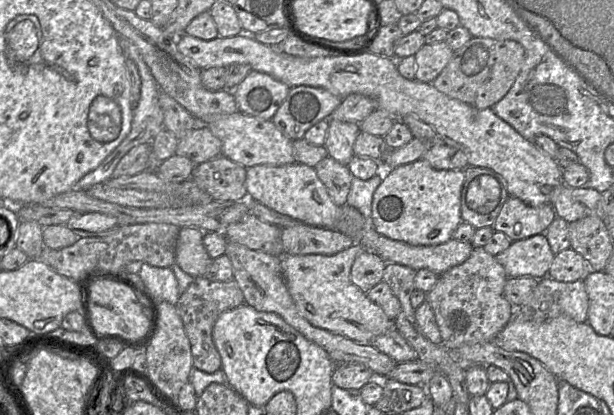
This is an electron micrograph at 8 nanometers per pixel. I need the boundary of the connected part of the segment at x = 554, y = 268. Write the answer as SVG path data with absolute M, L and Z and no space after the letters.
M571 247L555 255L548 276L560 282L585 280L592 269L587 260Z

